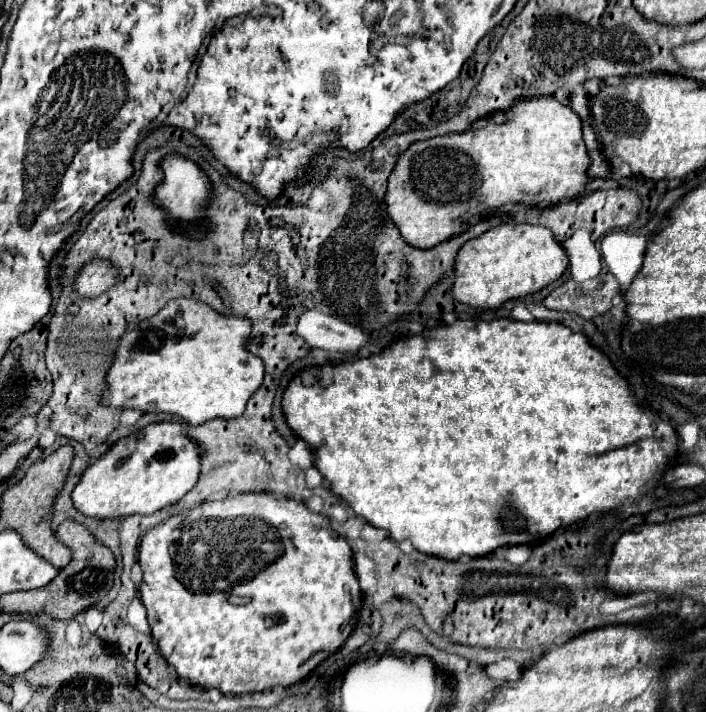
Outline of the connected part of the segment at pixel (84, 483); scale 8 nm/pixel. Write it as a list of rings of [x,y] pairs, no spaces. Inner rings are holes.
[[[150,424],[136,434],[120,438],[106,454],[94,460],[72,492],[78,512],[90,518],[150,516],[156,510],[176,504],[190,492],[200,474],[198,446],[184,436],[180,424]]]

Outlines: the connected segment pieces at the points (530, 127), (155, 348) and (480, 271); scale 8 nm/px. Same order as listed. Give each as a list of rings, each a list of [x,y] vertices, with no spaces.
[[[552,96],[520,100],[504,110],[502,118],[492,114],[482,118],[480,126],[476,124],[464,132],[436,136],[408,146],[388,178],[386,212],[410,246],[434,248],[452,234],[458,234],[470,216],[480,216],[490,208],[500,208],[508,202],[558,204],[566,198],[580,196],[586,190],[588,166],[590,158],[582,140],[582,122],[568,106],[558,104]]]
[[[176,298],[168,302],[156,316],[132,322],[118,340],[114,360],[104,376],[104,388],[100,392],[100,406],[106,408],[132,408],[144,414],[172,414],[180,416],[188,426],[204,424],[212,418],[236,418],[244,412],[248,398],[260,388],[264,376],[264,364],[260,358],[244,350],[244,342],[250,334],[250,322],[240,316],[222,316],[210,306]]]
[[[502,224],[496,226],[488,232],[484,232],[478,238],[468,240],[460,252],[456,254],[454,260],[454,284],[452,284],[452,296],[458,302],[464,302],[468,306],[482,306],[482,308],[498,308],[502,306],[506,300],[512,298],[520,298],[532,292],[538,292],[540,288],[548,286],[550,282],[558,280],[564,270],[568,266],[568,256],[564,252],[564,248],[560,246],[560,242],[556,242],[556,238],[552,236],[552,232],[548,228],[542,226],[532,226],[532,224]]]

